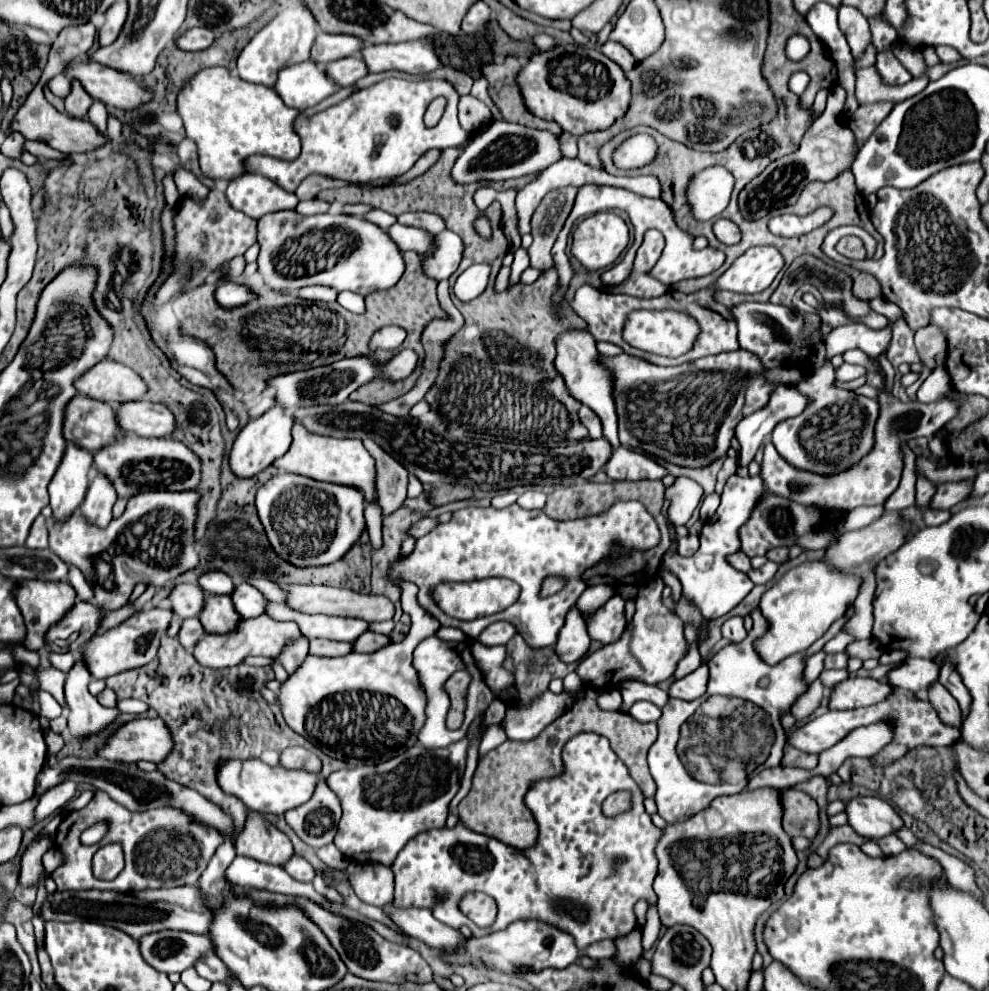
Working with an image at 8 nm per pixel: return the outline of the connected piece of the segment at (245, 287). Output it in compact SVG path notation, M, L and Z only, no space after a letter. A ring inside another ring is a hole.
M227 282L221 284L219 288L215 288L215 302L219 306L229 308L237 308L241 304L249 304L249 300L255 300L255 292L251 290L249 284L241 284L241 282Z

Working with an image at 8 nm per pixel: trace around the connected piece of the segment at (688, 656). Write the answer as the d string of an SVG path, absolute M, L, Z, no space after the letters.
M691 626L685 628L685 640L687 640L687 652L677 664L677 670L673 674L675 678L687 676L689 672L693 672L693 668L697 668L701 664L701 656L699 656L699 650L697 650L697 634Z

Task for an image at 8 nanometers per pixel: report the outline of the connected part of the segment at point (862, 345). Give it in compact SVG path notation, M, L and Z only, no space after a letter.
M855 322L855 324L833 328L827 338L822 338L817 330L811 336L811 346L819 342L823 343L829 359L853 348L859 348L867 356L877 358L883 350L889 348L889 340L891 340L891 326L885 330L871 330L865 324Z

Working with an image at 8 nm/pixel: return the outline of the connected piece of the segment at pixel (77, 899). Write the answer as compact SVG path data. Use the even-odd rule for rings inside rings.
M177 886L161 890L139 890L139 892L101 892L101 890L81 890L81 892L53 892L47 894L47 902L41 908L41 918L45 922L75 922L87 920L123 930L133 938L141 938L149 932L159 930L185 930L191 934L209 932L211 912L203 906L201 892L197 886Z

